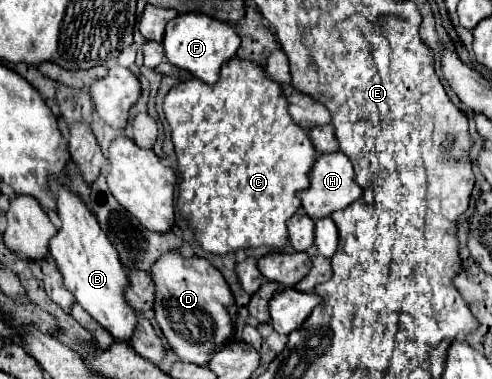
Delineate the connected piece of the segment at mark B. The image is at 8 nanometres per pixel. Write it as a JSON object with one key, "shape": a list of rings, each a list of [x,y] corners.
{"shape":[[[56,182],[52,190],[58,196],[58,216],[62,220],[62,228],[50,240],[50,254],[64,276],[66,288],[76,296],[76,302],[114,336],[114,340],[130,342],[138,324],[138,312],[126,302],[124,292],[128,286],[128,274],[120,264],[118,252],[98,226],[96,216],[86,208],[78,194]]]}

